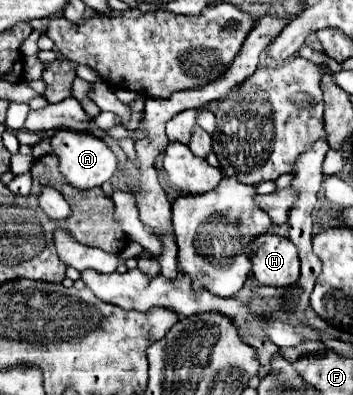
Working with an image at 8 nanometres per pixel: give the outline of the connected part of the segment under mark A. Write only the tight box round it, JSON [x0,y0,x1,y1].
[50,129,118,191]

